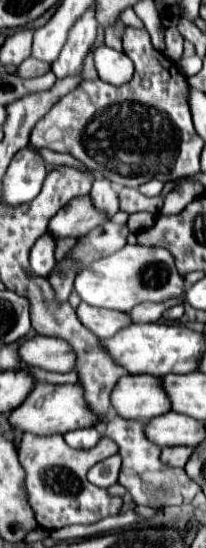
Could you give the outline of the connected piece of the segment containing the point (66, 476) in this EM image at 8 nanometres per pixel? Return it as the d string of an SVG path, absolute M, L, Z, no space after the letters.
M23 433L23 441L19 447L19 463L25 469L27 503L35 511L37 523L45 531L55 531L65 525L91 525L105 517L117 515L123 507L123 499L111 497L107 489L101 489L87 479L91 465L115 455L117 451L117 443L109 437L103 437L97 447L85 451L71 449L63 441L63 435L39 437L33 433Z

